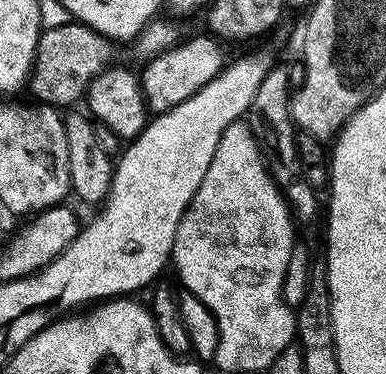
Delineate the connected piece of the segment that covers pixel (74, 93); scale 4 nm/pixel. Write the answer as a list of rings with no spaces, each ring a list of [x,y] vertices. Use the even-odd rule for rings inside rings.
[[[67,22],[56,24],[53,28],[45,27],[40,34],[36,47],[36,61],[32,63],[30,89],[41,104],[55,106],[64,110],[75,100],[83,101],[92,81],[113,63],[113,41],[85,24]]]

